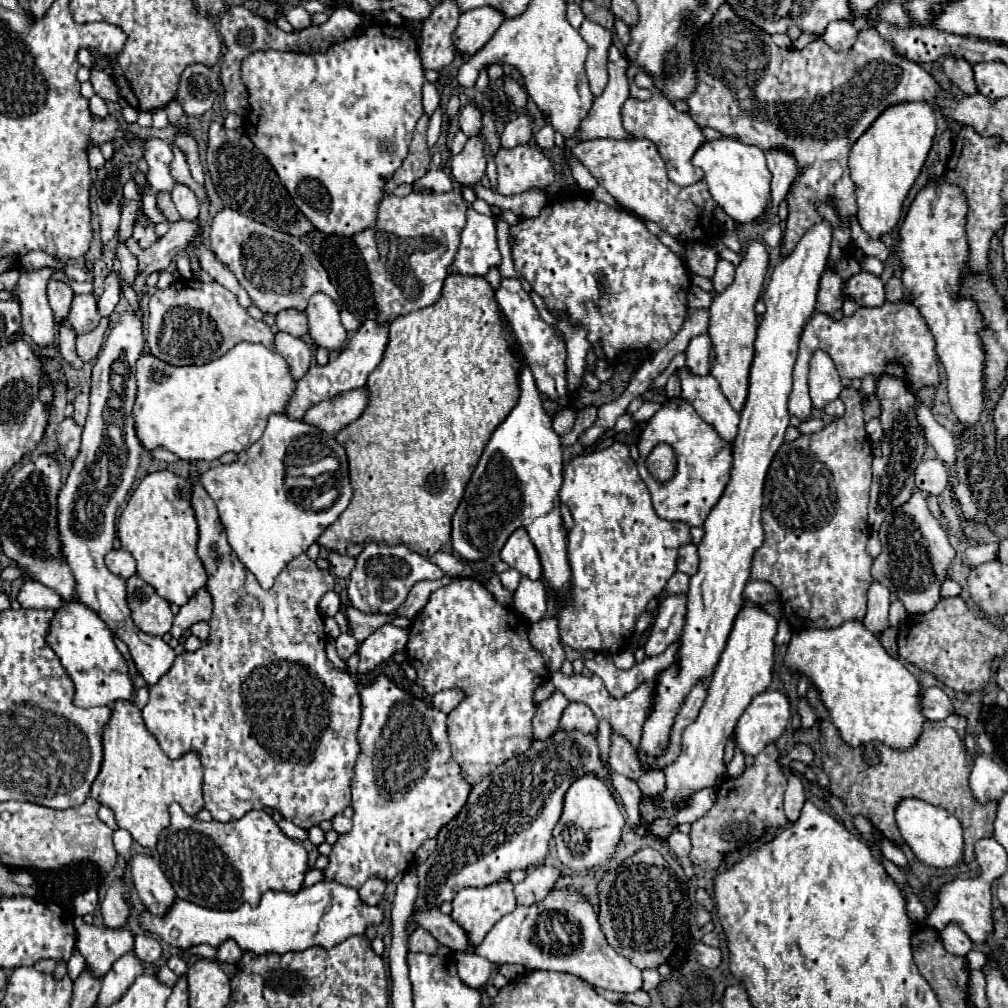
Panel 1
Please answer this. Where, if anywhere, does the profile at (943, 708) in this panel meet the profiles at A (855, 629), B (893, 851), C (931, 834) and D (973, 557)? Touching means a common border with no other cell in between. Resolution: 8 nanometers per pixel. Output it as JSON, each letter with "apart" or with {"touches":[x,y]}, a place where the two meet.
{"A":{"touches":[919,706]},"B":"apart","C":"apart","D":"apart"}

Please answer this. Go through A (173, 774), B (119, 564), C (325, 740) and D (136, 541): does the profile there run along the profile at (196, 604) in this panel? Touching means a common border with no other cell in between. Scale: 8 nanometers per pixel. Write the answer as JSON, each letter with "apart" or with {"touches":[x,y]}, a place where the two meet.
{"A":"apart","B":"apart","C":{"touches":[211,602]},"D":{"touches":[192,595]}}

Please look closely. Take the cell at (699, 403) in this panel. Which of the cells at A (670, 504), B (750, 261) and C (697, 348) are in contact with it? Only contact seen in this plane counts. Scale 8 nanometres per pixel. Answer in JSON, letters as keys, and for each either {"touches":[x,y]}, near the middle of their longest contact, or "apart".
{"A":{"touches":[706,421]},"B":{"touches":[722,393]},"C":{"touches":[695,372]}}

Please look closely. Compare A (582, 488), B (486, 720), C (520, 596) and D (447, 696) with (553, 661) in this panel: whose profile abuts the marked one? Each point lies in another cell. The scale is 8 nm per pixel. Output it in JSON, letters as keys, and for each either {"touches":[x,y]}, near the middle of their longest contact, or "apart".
{"A":{"touches":[557,624]},"B":{"touches":[537,650]},"C":{"touches":[546,609]},"D":"apart"}

